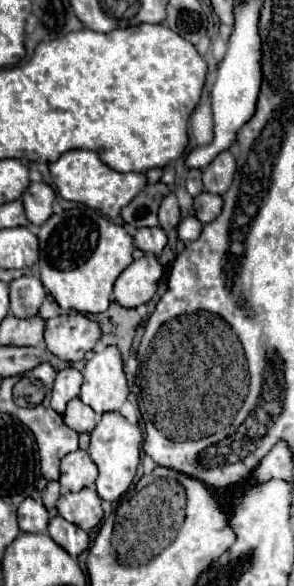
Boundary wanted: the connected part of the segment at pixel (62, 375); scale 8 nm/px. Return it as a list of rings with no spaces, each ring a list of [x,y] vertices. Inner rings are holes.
[[[66,367],[62,371],[58,371],[54,389],[52,389],[52,407],[58,413],[64,413],[66,403],[74,397],[78,397],[80,393],[80,385],[82,385],[82,373],[74,367]]]

